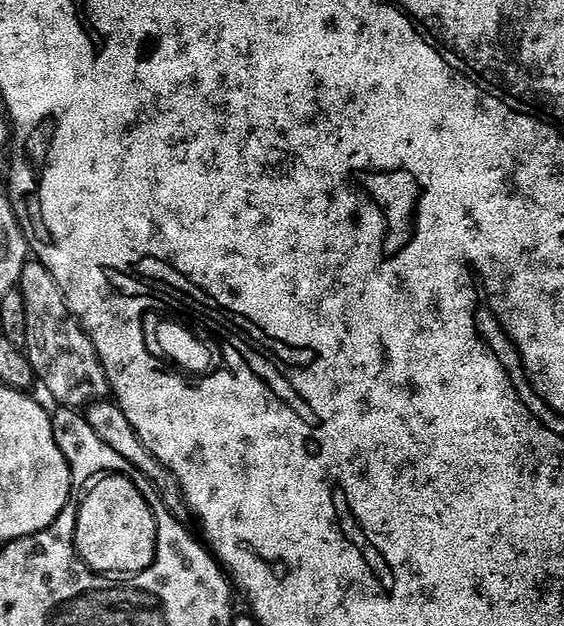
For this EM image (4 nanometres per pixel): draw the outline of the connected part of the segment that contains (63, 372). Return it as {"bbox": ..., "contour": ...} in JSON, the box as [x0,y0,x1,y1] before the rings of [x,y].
{"bbox":[18,261,110,408],"contour":[[[29,261],[24,275],[20,278],[18,289],[24,295],[25,312],[28,314],[27,334],[32,338],[32,341],[27,343],[26,353],[30,364],[36,369],[39,385],[50,388],[50,396],[54,396],[57,404],[64,408],[87,408],[94,402],[107,399],[110,394],[108,377],[104,365],[100,363],[96,346],[87,332],[74,324],[70,317],[68,301],[64,298],[64,289],[54,280],[52,273],[40,261]]]}

